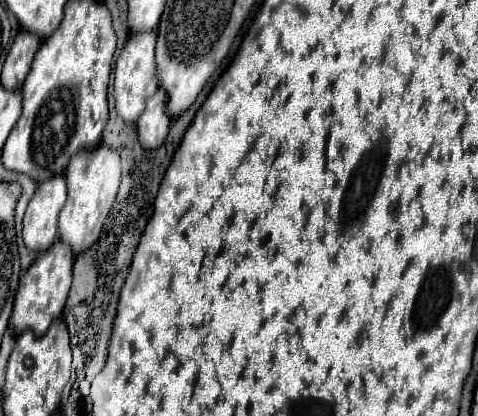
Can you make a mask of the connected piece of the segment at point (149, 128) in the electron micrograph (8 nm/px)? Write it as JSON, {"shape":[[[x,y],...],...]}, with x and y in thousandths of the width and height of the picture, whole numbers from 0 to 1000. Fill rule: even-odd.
{"shape":[[[333,209],[328,224],[303,243],[303,262],[287,291],[291,339],[312,363],[337,353],[354,320],[358,276],[349,272],[349,243],[354,243],[349,219]]]}

